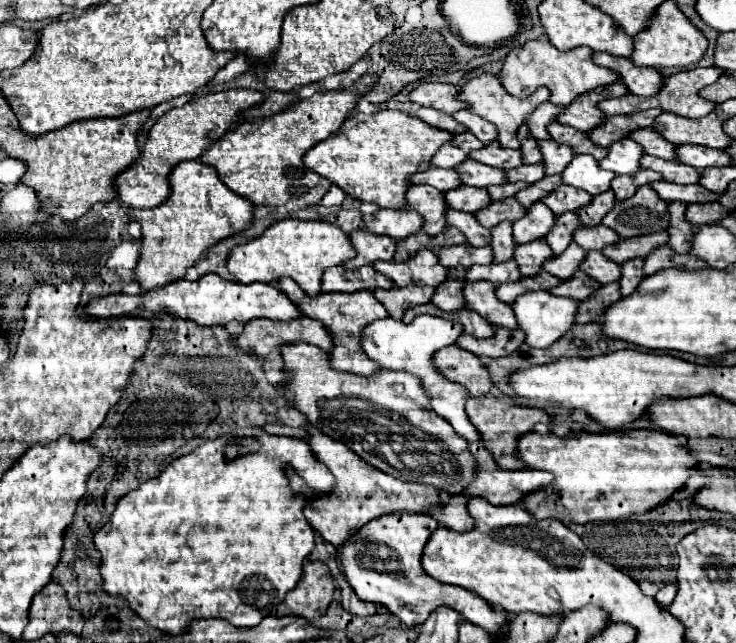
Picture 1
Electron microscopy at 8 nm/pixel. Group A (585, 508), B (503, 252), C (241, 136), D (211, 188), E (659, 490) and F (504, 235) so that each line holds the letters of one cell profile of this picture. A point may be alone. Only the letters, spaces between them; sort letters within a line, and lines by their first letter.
A E
B F
C
D

